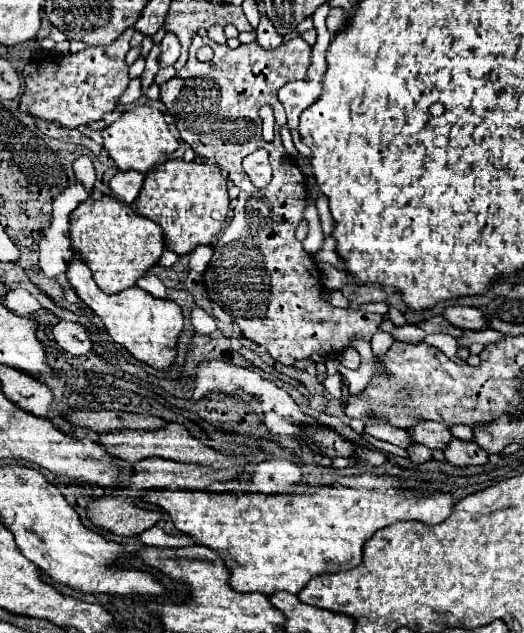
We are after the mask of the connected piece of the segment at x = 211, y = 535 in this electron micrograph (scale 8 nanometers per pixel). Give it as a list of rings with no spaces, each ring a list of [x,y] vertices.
[[[340,487],[332,492],[301,497],[281,497],[281,495],[229,495],[229,493],[201,493],[201,491],[145,491],[145,499],[165,513],[169,513],[177,531],[189,535],[197,545],[205,545],[219,553],[229,569],[229,585],[237,593],[273,593],[287,591],[299,593],[315,575],[337,573],[357,567],[363,557],[365,541],[379,529],[393,525],[397,521],[421,521],[425,525],[437,525],[449,517],[453,511],[453,495],[447,493],[423,493],[409,491],[405,495],[389,495],[379,491],[367,491]]]

